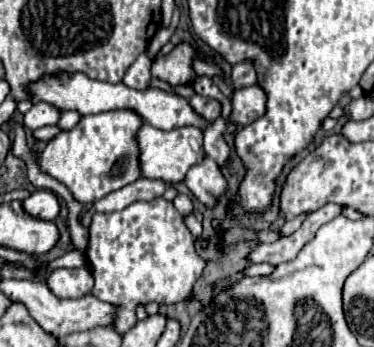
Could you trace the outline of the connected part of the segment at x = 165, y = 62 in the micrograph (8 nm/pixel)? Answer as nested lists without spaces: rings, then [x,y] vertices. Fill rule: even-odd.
[[[180,42],[174,46],[174,50],[168,56],[156,58],[152,64],[152,76],[166,80],[172,86],[180,84],[192,84],[196,78],[196,72],[192,68],[196,60],[196,50],[188,42]]]

